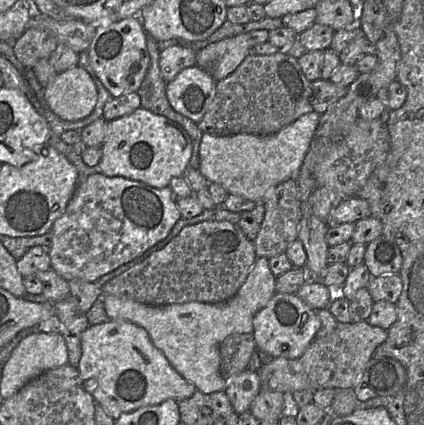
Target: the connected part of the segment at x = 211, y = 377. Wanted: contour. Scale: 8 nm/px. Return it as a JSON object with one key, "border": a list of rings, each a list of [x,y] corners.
{"border":[[[257,257],[248,277],[238,292],[220,303],[187,302],[167,306],[153,306],[114,295],[102,295],[102,301],[110,320],[123,320],[144,328],[157,349],[167,358],[173,368],[198,391],[205,394],[223,391],[227,380],[220,373],[220,344],[232,334],[253,334],[253,319],[276,294],[276,277],[272,274],[268,258]]]}

